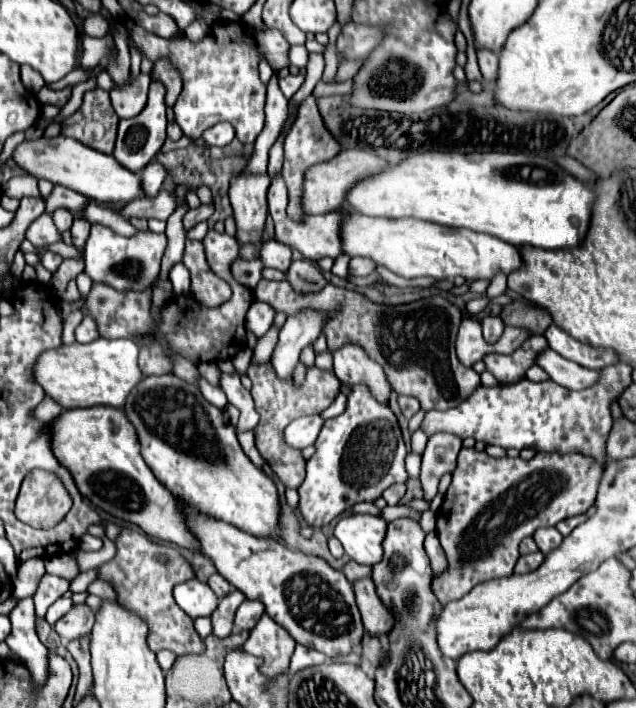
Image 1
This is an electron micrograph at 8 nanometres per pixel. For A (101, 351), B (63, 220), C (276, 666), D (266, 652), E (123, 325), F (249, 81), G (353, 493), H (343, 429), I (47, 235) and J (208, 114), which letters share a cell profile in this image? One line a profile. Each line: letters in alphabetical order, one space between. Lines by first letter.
A
B
C D
E
F J
G H
I

